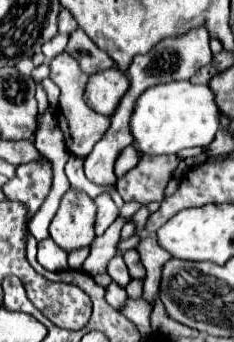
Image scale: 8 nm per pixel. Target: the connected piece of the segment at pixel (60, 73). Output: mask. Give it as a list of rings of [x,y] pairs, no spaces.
[[[59,54],[51,60],[49,64],[51,68],[51,80],[61,88],[61,96],[59,96],[59,112],[57,112],[57,122],[59,122],[59,128],[65,136],[65,144],[67,144],[67,150],[79,158],[85,158],[93,146],[99,142],[99,138],[103,138],[103,134],[107,132],[107,126],[111,126],[109,118],[107,116],[101,116],[97,114],[95,110],[91,110],[85,100],[83,100],[83,92],[85,92],[85,82],[87,82],[87,76],[79,70],[79,64],[67,54]]]

